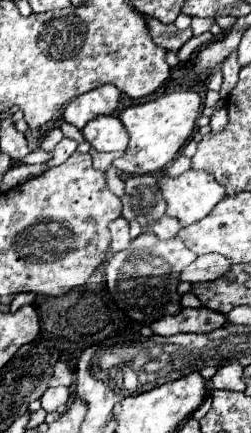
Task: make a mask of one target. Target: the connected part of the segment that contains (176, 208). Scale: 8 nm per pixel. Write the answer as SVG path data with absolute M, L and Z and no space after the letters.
M187 170L175 178L163 176L159 178L159 188L167 202L167 216L177 218L181 226L199 222L225 198L225 188L211 174L197 170Z

